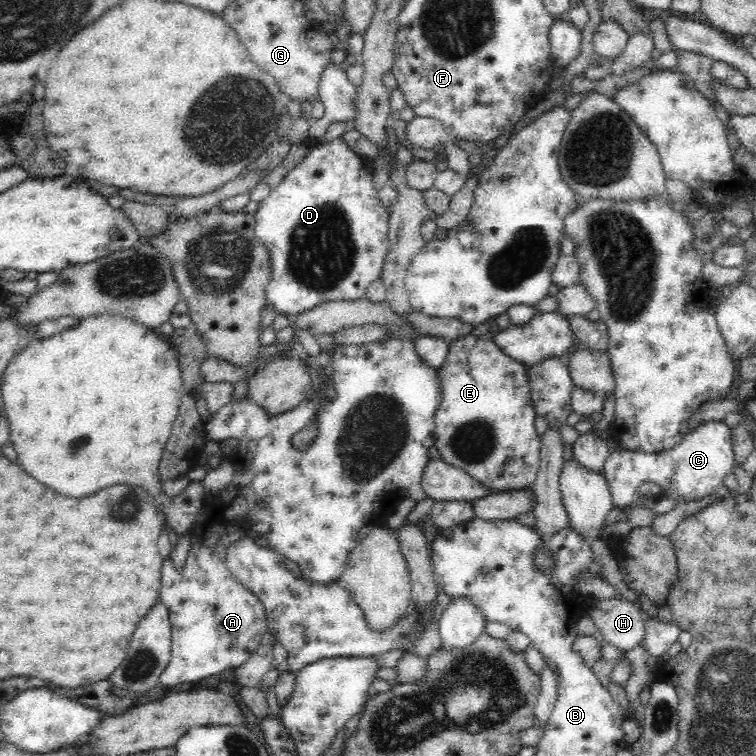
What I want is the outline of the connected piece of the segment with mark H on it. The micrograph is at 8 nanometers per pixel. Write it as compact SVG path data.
M621 597L616 600L593 600L587 615L592 617L606 642L625 653L640 645L645 635L646 614L633 602Z

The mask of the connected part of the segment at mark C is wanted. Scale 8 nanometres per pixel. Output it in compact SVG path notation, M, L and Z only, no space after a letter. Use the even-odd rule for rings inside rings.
M708 421L698 425L698 428L684 436L684 439L680 440L680 443L676 444L674 448L663 452L645 454L618 447L614 453L609 454L603 467L603 475L607 480L613 505L622 508L629 506L635 499L638 486L645 482L652 482L652 484L658 486L659 495L657 496L662 499L674 500L676 504L700 501L706 496L715 494L723 486L726 475L732 473L734 467L734 452L732 451L731 440L731 430L724 422Z

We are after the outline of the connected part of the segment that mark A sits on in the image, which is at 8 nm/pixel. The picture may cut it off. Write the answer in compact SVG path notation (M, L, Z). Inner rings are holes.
M380 338L378 341L366 343L356 346L342 346L334 349L332 354L333 362L333 384L335 386L337 396L330 403L328 399L325 400L325 405L319 407L317 387L315 387L315 393L311 399L301 402L298 406L295 406L292 410L277 414L270 415L268 410L262 409L258 403L248 399L248 396L242 398L236 398L234 396L227 400L227 403L218 410L218 412L207 420L206 432L207 439L212 441L224 441L229 438L234 438L240 445L233 453L231 458L232 463L236 466L234 472L234 481L230 484L228 490L222 493L220 497L208 499L205 502L206 511L201 520L190 528L190 537L192 537L192 546L190 546L190 553L178 570L172 569L169 564L166 564L164 570L162 570L162 580L160 580L160 602L167 608L169 612L169 619L172 629L172 648L171 648L171 660L164 672L160 675L158 681L157 691L163 691L167 693L168 690L173 690L175 687L184 687L186 684L192 684L192 682L198 682L203 678L207 678L214 674L217 674L225 668L239 667L243 662L246 662L248 658L252 657L252 654L256 652L256 648L264 634L267 633L267 618L262 606L262 603L248 590L244 588L242 584L234 578L234 575L227 570L226 564L224 564L224 554L229 544L232 544L239 537L249 536L252 537L255 534L263 534L268 542L271 544L270 548L276 551L276 553L294 561L300 568L302 576L316 581L316 583L329 583L333 580L339 579L343 573L345 562L350 556L353 548L364 540L368 533L372 530L372 527L384 527L387 525L386 518L390 512L404 499L412 499L419 503L421 500L427 498L426 492L422 487L422 476L427 470L428 464L431 462L429 458L430 448L434 444L434 434L436 429L435 412L442 402L442 390L441 380L438 376L437 369L430 368L424 361L419 359L419 356L415 351L415 343L410 338ZM311 419L316 419L320 433L317 440L311 445L306 452L299 452L293 448L292 438L294 435L306 426L306 423Z

